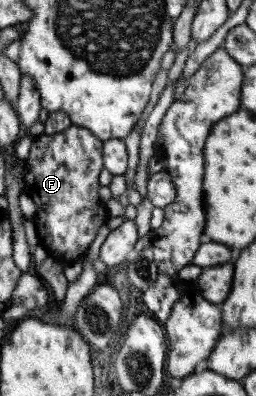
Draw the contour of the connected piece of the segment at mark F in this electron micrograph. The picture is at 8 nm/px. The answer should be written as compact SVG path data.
M70 125L53 135L40 133L33 138L28 157L23 161L21 180L22 190L33 200L36 212L32 216L37 232L38 245L47 252L61 267L67 267L82 260L90 243L95 239L98 229L109 219L107 206L98 196L101 183L99 172L103 169L101 154L103 142L98 140L89 130Z

